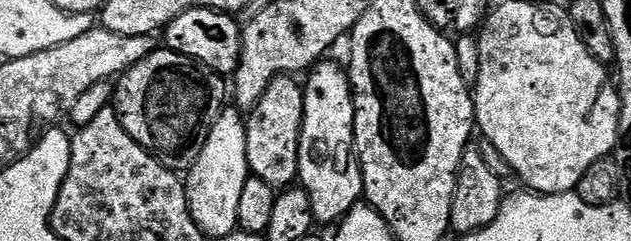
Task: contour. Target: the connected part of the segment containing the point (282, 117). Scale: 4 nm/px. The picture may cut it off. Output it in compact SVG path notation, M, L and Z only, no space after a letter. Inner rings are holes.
M280 76L273 79L269 88L257 100L257 104L246 115L247 143L245 156L250 177L265 180L275 191L288 189L299 177L299 145L301 144L301 128L303 127L303 113L305 100L303 99L303 86L300 79L295 76Z

